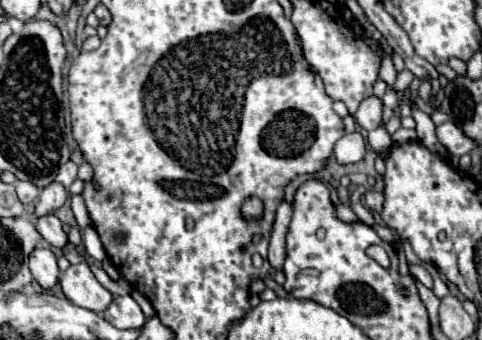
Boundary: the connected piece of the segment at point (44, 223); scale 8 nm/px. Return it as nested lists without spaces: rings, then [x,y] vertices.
[[[55,216],[39,218],[35,222],[35,228],[51,246],[55,246],[55,248],[65,248],[67,246],[67,234],[63,232],[59,218],[55,218]]]

